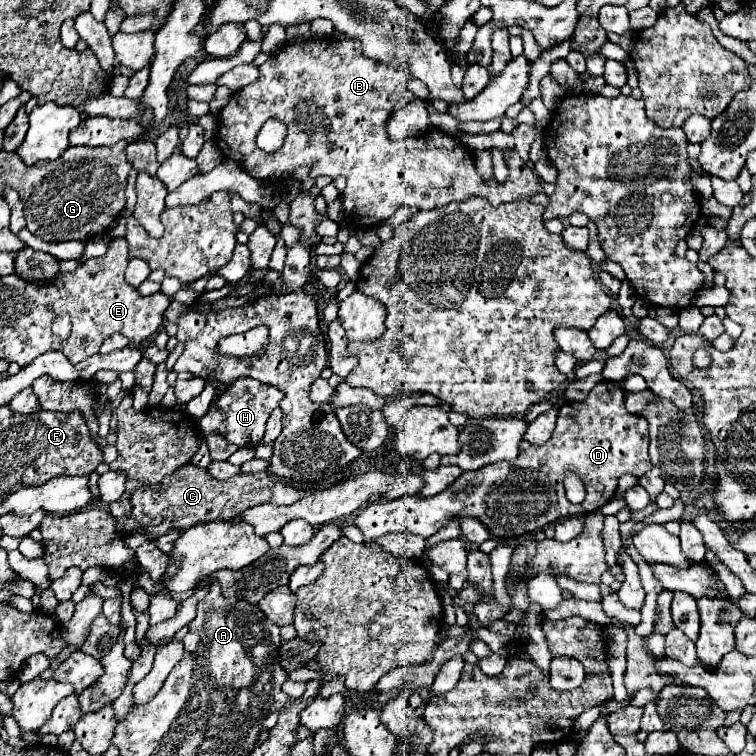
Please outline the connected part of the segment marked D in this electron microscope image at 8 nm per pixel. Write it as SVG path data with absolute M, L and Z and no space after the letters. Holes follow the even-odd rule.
M602 380L600 384L596 384L590 390L590 394L584 402L566 402L558 410L556 428L554 428L550 442L540 444L540 446L530 444L530 442L522 442L520 456L514 462L496 462L496 464L488 464L488 466L474 470L474 472L464 472L454 482L454 486L448 486L442 494L436 494L432 498L410 496L410 498L398 498L398 500L390 500L390 502L378 500L374 504L368 504L368 508L360 510L358 516L354 518L354 524L364 534L364 544L374 544L380 536L398 534L398 532L410 532L410 534L418 534L422 538L428 538L428 536L436 534L440 526L444 526L448 520L452 520L456 516L476 516L476 518L480 518L482 524L486 524L486 528L494 536L514 538L514 536L522 536L526 532L540 530L560 518L566 518L568 514L578 516L578 514L586 514L590 510L600 510L604 504L608 504L614 498L616 486L618 486L618 480L622 474L630 472L634 476L642 476L652 468L650 456L648 456L648 422L640 414L630 414L624 408L624 398L626 398L626 392L622 390L622 386L618 382ZM566 472L572 472L578 478L582 478L584 488L586 488L586 498L582 504L568 502L568 498L564 494Z

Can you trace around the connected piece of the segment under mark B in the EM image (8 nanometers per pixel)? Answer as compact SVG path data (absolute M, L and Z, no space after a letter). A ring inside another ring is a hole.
M310 38L304 42L286 44L260 66L258 80L234 94L226 108L220 112L216 144L220 146L224 156L236 160L250 176L260 180L278 178L280 174L290 172L296 166L310 166L312 178L344 176L348 182L346 193L342 195L344 214L352 220L356 228L376 226L394 216L394 212L404 204L414 206L418 210L426 210L444 206L448 202L460 202L470 196L484 196L490 200L492 206L498 206L502 202L512 202L516 198L530 196L532 192L540 192L540 178L520 160L520 156L514 150L504 158L510 172L508 180L500 184L494 178L488 182L482 180L476 174L470 150L440 130L432 130L432 136L418 136L400 142L390 140L386 132L386 120L392 112L392 106L404 96L408 80L408 70L392 70L388 66L382 66L382 62L366 58L362 54L360 42L352 38ZM268 118L278 118L288 126L286 142L280 150L270 154L256 146L256 134Z

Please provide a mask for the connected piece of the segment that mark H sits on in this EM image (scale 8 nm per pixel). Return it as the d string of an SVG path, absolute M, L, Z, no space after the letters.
M238 378L210 410L200 418L198 428L204 436L212 432L224 432L224 436L236 444L238 448L256 448L262 446L262 438L266 432L266 420L270 412L280 404L284 394L270 384L262 384L254 378Z

